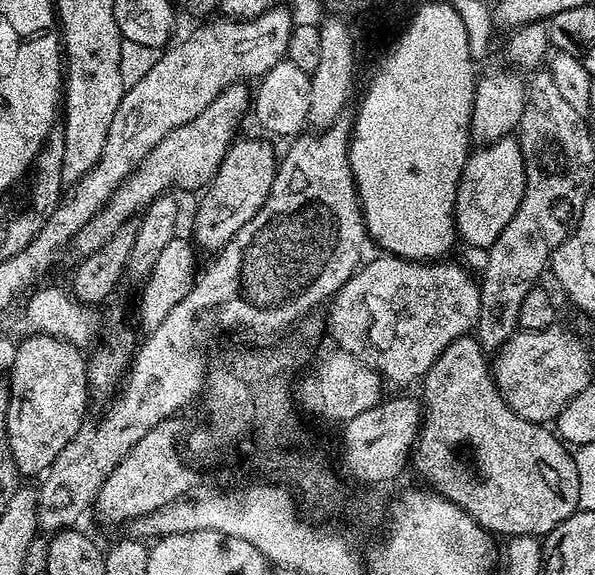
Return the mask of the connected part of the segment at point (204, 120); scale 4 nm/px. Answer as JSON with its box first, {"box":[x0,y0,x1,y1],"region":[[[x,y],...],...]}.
{"box":[72,83,251,259],"region":[[[245,83],[229,85],[202,113],[195,115],[191,123],[183,123],[183,127],[168,133],[149,153],[146,161],[141,162],[137,170],[117,188],[113,198],[94,215],[91,223],[75,235],[72,252],[77,252],[78,258],[84,259],[99,251],[112,239],[115,231],[119,231],[119,227],[130,224],[138,214],[149,208],[155,198],[173,191],[176,185],[181,189],[204,190],[238,136],[237,124],[241,116],[250,112],[251,89],[247,86]]]}

